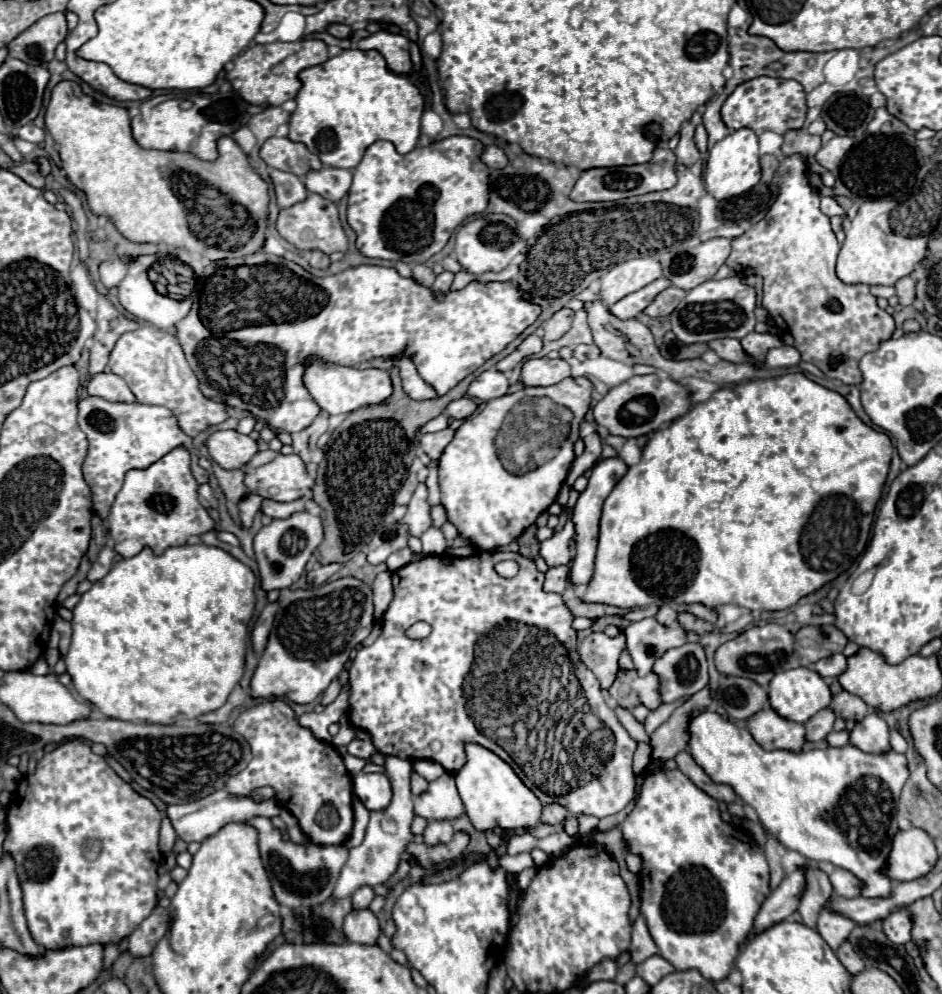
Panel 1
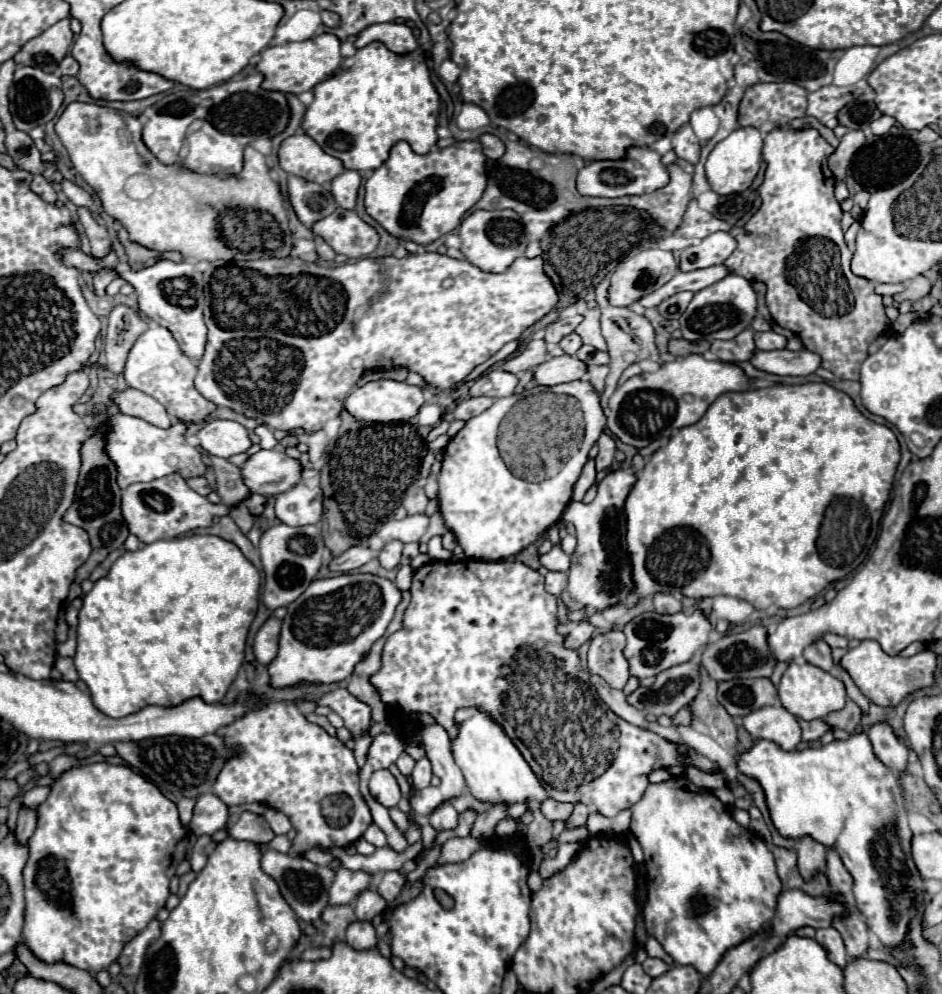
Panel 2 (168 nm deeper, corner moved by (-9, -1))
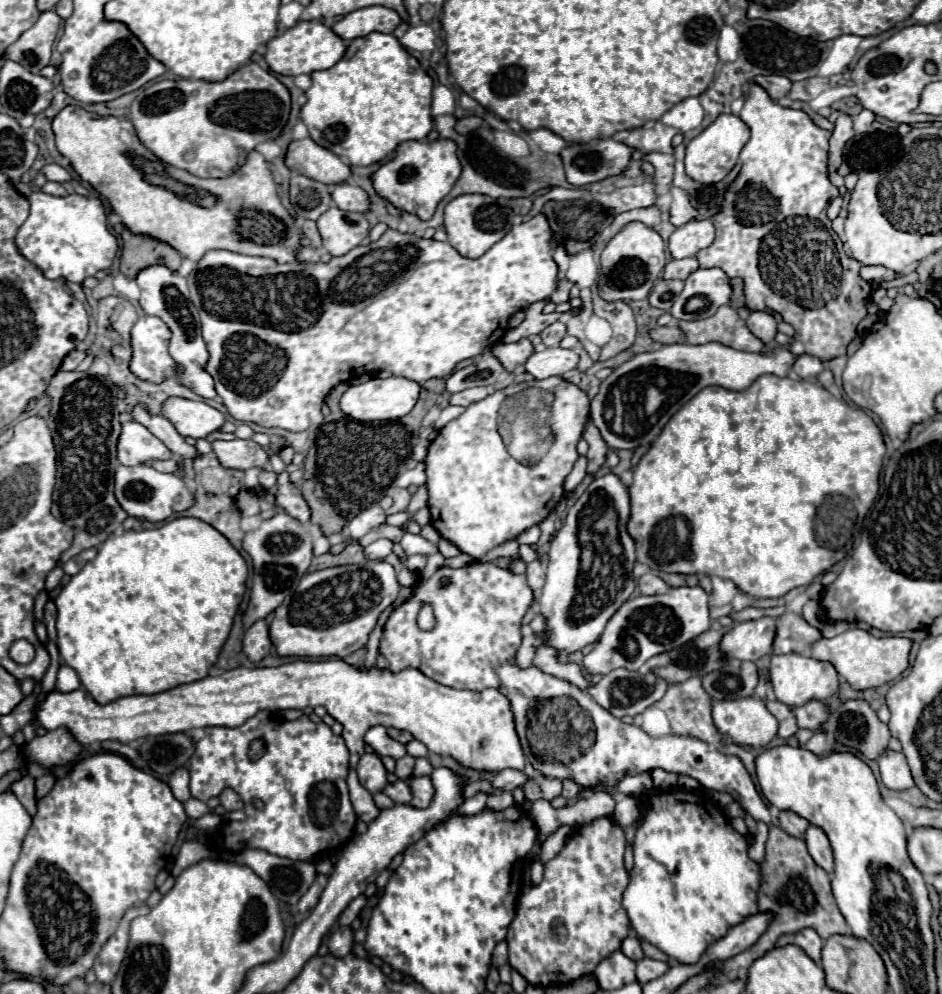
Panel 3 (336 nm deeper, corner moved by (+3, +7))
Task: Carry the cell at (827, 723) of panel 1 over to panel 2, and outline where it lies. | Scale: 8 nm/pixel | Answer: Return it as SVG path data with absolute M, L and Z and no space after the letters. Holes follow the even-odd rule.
M798 720L798 724L802 728L802 740L806 740L806 742L818 740L826 730L830 730L828 724L824 724L824 720L810 720L810 722Z

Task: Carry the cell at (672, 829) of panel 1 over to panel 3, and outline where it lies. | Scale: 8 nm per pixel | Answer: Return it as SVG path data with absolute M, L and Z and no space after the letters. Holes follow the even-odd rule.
M670 790L646 800L640 826L634 836L634 868L624 890L624 908L636 934L680 964L696 964L704 952L724 938L732 926L746 916L758 914L756 896L760 888L760 866L748 856L748 838L738 834L720 806L704 794Z

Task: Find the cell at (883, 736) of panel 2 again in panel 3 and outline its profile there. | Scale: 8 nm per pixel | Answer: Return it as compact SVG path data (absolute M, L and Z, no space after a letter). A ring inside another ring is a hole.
M886 750L884 754L878 756L878 766L880 766L882 782L890 790L906 790L906 788L914 786L914 780L910 776L910 768L906 764L906 758L900 752Z

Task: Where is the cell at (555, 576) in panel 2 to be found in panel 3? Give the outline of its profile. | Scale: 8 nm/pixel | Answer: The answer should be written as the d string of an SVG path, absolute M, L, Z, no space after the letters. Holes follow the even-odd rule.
M534 560L528 564L528 570L526 570L526 578L528 578L528 584L532 590L538 590L544 586L544 564L540 560Z

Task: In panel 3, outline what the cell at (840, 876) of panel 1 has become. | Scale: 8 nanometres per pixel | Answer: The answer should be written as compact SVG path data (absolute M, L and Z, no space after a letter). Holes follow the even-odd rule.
M810 826L804 834L804 842L808 846L810 856L816 860L816 864L820 864L820 868L824 868L828 874L832 874L834 872L834 858L832 858L832 848L830 848L826 834L820 828Z

